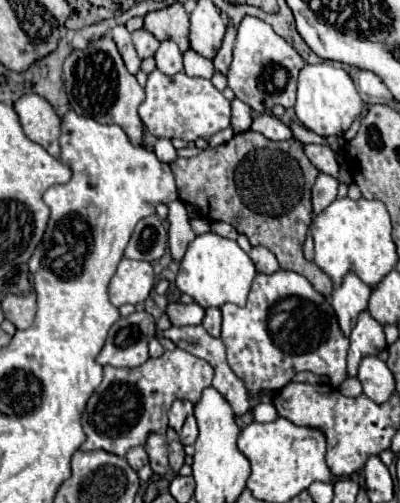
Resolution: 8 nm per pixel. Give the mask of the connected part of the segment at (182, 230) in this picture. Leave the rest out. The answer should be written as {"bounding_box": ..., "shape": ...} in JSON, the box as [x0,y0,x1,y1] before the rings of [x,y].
{"bounding_box":[168,201,196,261],"shape":[[[172,201],[168,205],[168,231],[170,231],[170,251],[172,251],[172,257],[176,261],[180,261],[186,253],[186,247],[188,243],[196,237],[192,227],[190,227],[190,219],[188,219],[188,213],[184,209],[184,203],[182,201]]]}

